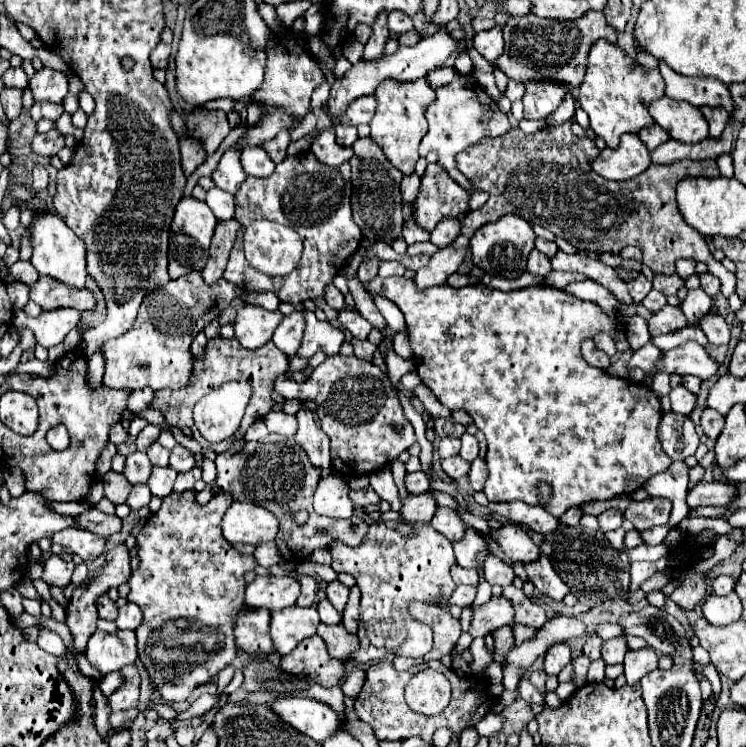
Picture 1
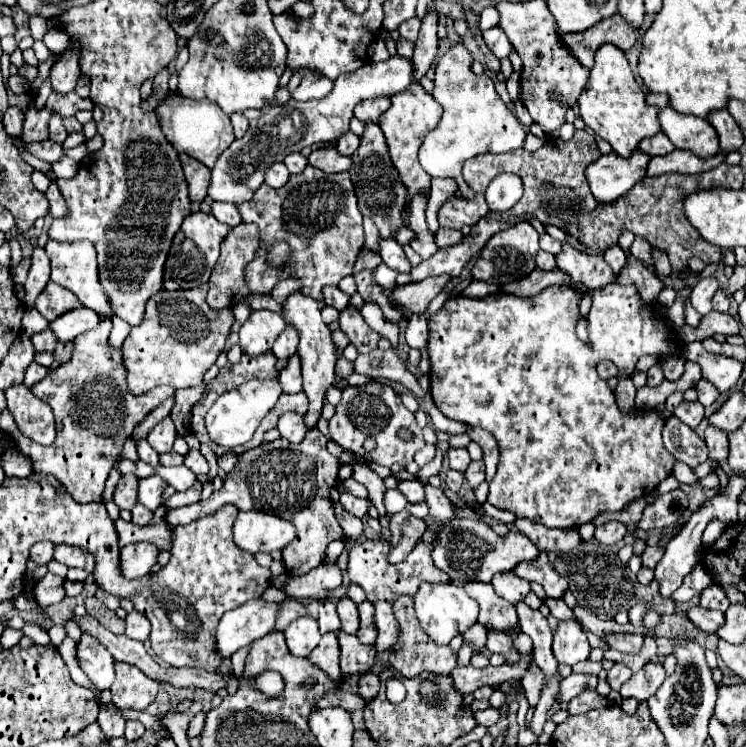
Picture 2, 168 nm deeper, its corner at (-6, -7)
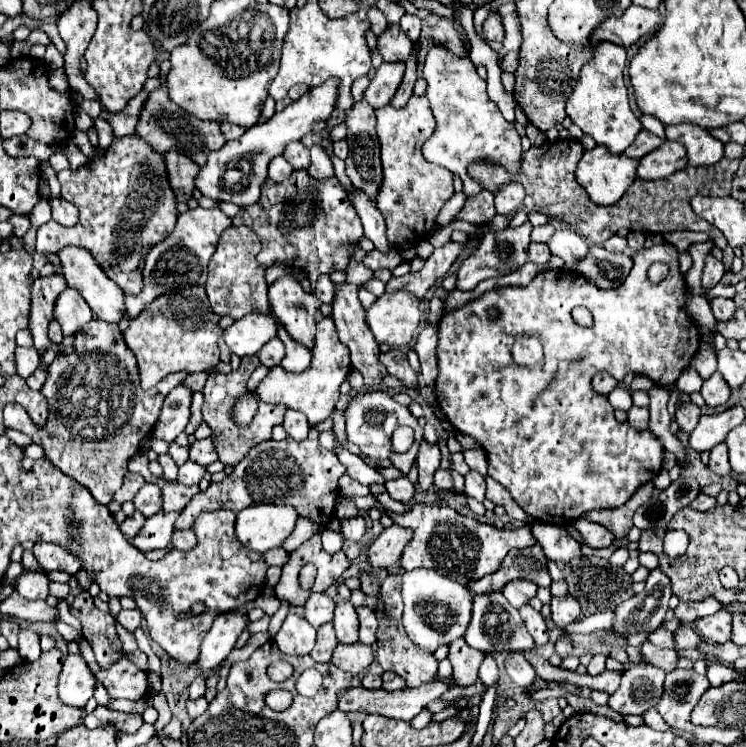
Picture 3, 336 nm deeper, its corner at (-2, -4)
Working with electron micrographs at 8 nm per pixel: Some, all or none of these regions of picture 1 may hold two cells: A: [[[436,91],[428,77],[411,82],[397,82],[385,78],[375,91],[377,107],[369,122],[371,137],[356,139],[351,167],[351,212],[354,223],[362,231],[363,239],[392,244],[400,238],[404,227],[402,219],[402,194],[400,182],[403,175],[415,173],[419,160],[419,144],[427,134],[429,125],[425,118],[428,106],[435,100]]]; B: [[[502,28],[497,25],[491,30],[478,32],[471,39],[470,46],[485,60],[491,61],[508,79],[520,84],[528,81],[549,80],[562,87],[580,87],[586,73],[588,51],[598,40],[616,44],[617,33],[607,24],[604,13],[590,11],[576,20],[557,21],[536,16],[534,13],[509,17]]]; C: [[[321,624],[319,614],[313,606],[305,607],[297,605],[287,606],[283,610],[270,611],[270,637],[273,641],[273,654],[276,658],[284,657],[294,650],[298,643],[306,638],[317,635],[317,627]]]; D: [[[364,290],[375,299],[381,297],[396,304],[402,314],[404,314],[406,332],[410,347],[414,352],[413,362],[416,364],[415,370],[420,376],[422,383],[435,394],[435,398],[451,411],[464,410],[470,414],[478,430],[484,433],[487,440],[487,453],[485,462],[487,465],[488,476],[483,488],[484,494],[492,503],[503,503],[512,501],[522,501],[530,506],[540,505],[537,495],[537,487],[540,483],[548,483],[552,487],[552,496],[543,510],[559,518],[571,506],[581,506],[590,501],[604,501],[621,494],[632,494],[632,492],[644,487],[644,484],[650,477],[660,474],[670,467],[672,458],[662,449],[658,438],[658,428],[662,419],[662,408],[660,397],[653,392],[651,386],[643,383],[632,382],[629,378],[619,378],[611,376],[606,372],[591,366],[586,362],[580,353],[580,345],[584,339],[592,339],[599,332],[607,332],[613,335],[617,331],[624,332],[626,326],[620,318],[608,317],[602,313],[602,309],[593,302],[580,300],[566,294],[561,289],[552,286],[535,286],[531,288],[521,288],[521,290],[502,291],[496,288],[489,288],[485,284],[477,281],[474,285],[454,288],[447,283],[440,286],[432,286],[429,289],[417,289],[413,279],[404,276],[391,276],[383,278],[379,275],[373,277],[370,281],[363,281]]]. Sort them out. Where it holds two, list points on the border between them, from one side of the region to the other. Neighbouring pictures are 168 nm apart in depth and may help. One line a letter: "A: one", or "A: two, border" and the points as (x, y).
A: two, border (371, 136), (371, 139), (402, 175)
B: two, border (502, 28), (502, 50), (500, 55), (492, 62)
C: one
D: one

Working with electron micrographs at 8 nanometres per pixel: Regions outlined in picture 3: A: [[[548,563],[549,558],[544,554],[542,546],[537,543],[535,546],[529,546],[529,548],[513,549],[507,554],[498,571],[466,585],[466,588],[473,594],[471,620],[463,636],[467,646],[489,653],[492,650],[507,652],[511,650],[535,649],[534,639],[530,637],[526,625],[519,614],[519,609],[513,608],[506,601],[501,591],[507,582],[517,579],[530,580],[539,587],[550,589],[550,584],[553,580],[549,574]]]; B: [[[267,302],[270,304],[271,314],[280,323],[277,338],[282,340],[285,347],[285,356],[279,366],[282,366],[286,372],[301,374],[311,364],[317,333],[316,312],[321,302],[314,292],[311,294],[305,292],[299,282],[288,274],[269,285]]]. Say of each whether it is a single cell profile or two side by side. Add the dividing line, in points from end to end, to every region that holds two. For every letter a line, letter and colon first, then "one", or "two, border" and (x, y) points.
A: two, border (500, 591), (486, 592), (473, 594)
B: two, border (280, 324), (297, 342), (311, 351)

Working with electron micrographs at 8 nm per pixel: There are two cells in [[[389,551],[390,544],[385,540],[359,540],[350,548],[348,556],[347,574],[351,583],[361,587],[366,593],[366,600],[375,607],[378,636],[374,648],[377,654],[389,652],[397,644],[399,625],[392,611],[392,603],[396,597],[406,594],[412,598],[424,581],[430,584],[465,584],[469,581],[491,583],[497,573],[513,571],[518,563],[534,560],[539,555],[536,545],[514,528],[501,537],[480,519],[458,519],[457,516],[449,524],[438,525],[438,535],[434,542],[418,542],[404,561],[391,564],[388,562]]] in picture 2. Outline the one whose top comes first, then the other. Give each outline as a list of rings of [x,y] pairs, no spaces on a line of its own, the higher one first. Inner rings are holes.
[[[453,517],[449,524],[438,525],[438,535],[434,540],[432,559],[434,566],[450,577],[450,582],[465,584],[469,581],[491,583],[494,575],[513,571],[522,561],[534,560],[539,555],[536,545],[523,533],[511,528],[504,536],[497,535],[484,521],[473,518]]]
[[[359,540],[350,548],[347,574],[351,583],[361,587],[366,593],[366,600],[375,607],[375,624],[378,636],[374,648],[377,654],[389,652],[389,649],[397,644],[399,625],[392,611],[392,603],[396,597],[406,594],[406,596],[412,598],[418,592],[418,586],[424,581],[430,582],[430,584],[450,583],[450,577],[447,577],[446,573],[438,569],[438,566],[434,566],[431,556],[433,547],[434,542],[418,542],[406,559],[397,564],[388,562],[390,544],[385,540]]]

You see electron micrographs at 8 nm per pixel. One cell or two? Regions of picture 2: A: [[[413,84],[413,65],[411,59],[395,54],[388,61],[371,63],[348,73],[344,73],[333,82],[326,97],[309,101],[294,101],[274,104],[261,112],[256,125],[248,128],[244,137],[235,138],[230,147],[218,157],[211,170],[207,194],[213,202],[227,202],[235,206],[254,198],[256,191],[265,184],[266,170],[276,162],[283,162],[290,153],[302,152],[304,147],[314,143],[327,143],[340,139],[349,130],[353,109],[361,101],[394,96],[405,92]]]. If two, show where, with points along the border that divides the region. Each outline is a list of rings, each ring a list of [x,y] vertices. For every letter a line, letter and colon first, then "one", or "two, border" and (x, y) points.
A: one

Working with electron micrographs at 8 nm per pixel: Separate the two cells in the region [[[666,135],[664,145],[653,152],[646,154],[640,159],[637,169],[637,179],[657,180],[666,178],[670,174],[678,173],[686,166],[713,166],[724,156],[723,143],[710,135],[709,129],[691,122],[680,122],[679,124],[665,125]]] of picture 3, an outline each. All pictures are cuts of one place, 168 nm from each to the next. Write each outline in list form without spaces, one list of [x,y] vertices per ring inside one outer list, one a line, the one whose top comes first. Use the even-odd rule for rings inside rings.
[[[691,122],[665,125],[665,139],[683,144],[691,166],[713,166],[724,156],[723,143],[710,135],[709,129]]]
[[[665,139],[664,145],[640,159],[637,179],[657,180],[678,173],[688,166],[688,152],[683,144]]]

